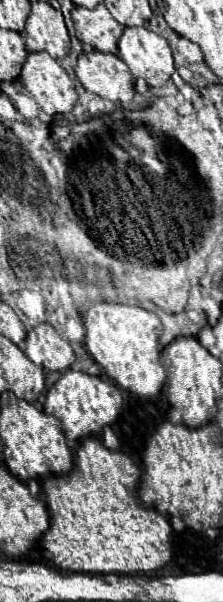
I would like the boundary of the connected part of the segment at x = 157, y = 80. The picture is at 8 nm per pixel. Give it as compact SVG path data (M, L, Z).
M124 28L118 58L136 78L144 78L154 88L164 86L176 72L168 42L146 28Z

